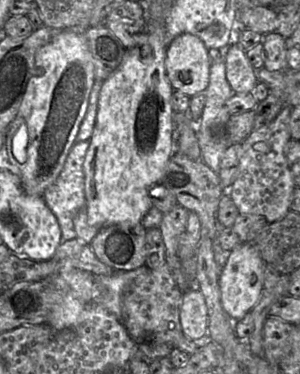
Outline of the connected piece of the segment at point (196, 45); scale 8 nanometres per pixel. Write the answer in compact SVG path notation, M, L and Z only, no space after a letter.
M180 34L167 46L167 78L174 90L179 90L190 98L207 89L211 64L208 49L193 34Z

